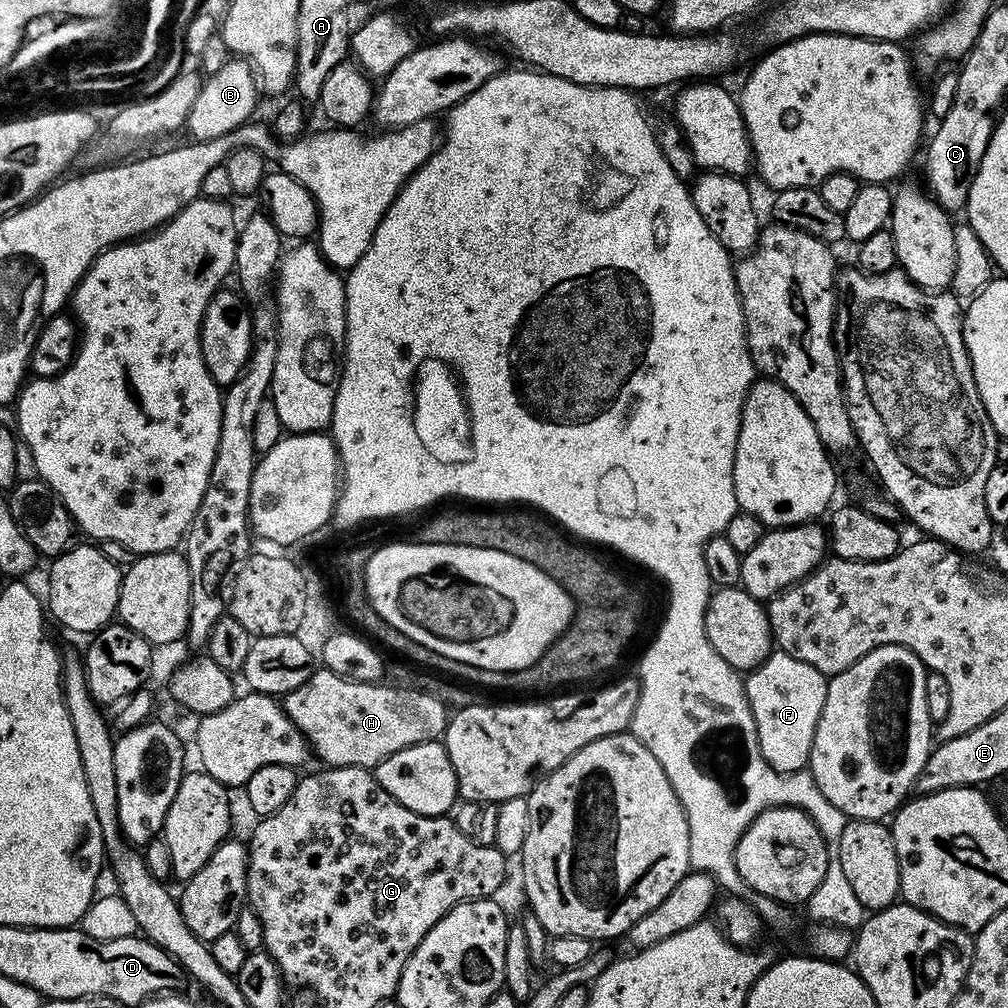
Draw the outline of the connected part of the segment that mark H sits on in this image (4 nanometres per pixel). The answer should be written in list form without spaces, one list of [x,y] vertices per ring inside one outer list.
[[[316,670],[313,671],[309,680],[302,682],[302,686],[298,686],[298,690],[290,690],[282,697],[282,707],[284,713],[294,722],[294,726],[298,726],[300,733],[308,739],[309,749],[314,753],[314,756],[324,760],[320,762],[333,768],[367,768],[372,770],[375,769],[377,764],[382,763],[386,758],[390,758],[390,754],[398,754],[398,750],[406,750],[406,746],[418,746],[422,742],[440,740],[448,727],[450,719],[449,709],[444,709],[444,704],[438,697],[431,696],[428,692],[419,692],[416,688],[391,688],[390,685],[384,683],[363,684],[362,682],[347,680],[327,670]]]

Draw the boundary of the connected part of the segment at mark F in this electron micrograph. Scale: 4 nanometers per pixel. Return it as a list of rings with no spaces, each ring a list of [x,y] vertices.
[[[779,650],[747,673],[744,692],[754,714],[760,749],[771,768],[779,772],[802,772],[809,767],[827,689],[828,680],[814,666],[806,666],[806,662],[798,662],[798,658]]]

